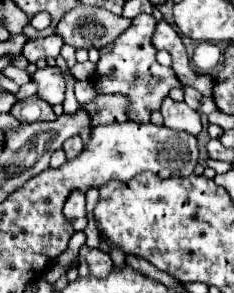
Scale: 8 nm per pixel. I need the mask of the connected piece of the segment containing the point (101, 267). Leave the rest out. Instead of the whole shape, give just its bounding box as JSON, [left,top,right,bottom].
[79,246,113,276]

